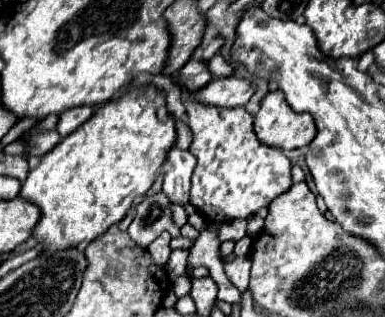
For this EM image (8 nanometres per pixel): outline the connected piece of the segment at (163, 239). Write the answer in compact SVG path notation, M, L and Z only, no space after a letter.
M163 232L147 247L148 253L156 264L164 266L168 261L172 251L170 248L171 239L172 237L168 232Z

